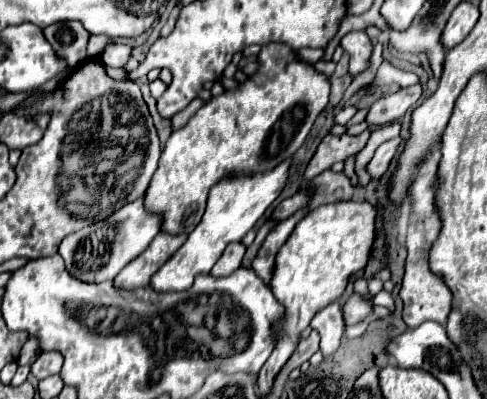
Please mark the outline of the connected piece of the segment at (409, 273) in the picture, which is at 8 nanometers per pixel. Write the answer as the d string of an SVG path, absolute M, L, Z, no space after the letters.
M436 148L428 158L424 158L424 162L418 168L418 176L410 188L410 226L406 236L408 260L406 260L406 274L400 290L400 298L404 302L402 318L408 326L420 326L426 320L434 320L444 326L452 304L452 294L450 290L446 290L446 282L442 280L440 274L434 274L428 266L428 250L438 240L438 234L442 230L442 222L432 208L434 192L430 188L434 180L434 172L438 170L438 162L440 162L440 148Z

